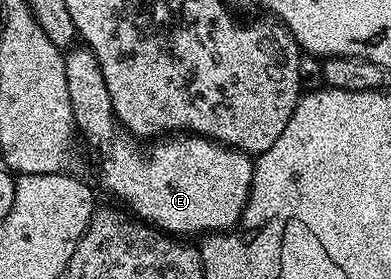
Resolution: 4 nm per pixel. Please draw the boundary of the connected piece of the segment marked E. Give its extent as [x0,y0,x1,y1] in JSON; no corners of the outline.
[64,47,255,239]

